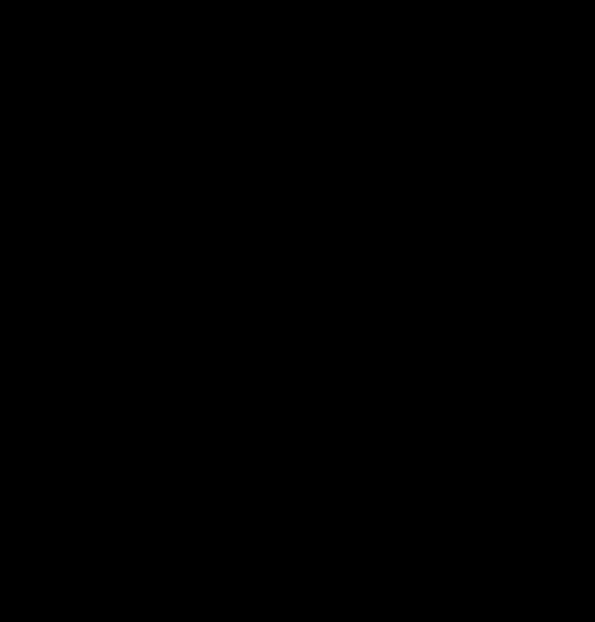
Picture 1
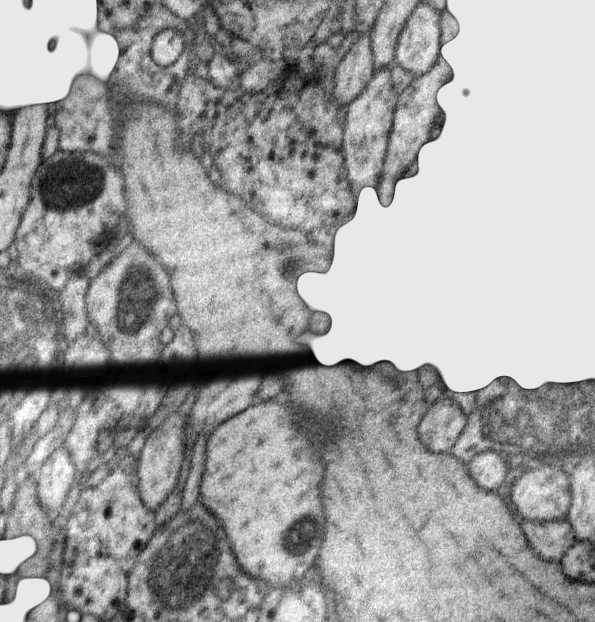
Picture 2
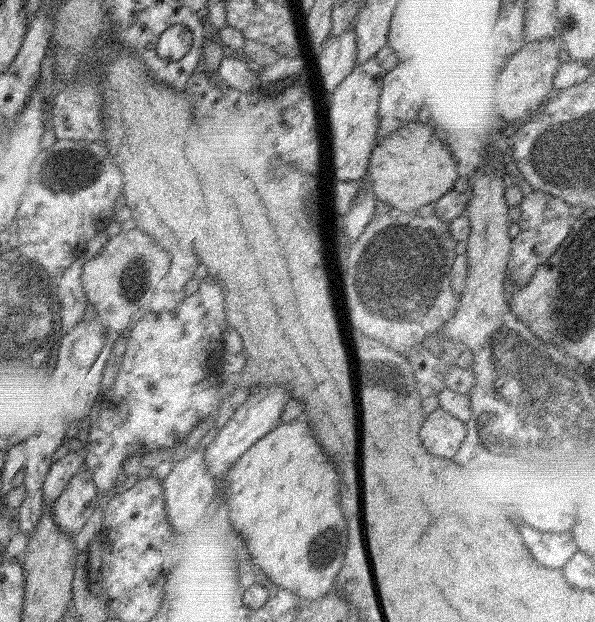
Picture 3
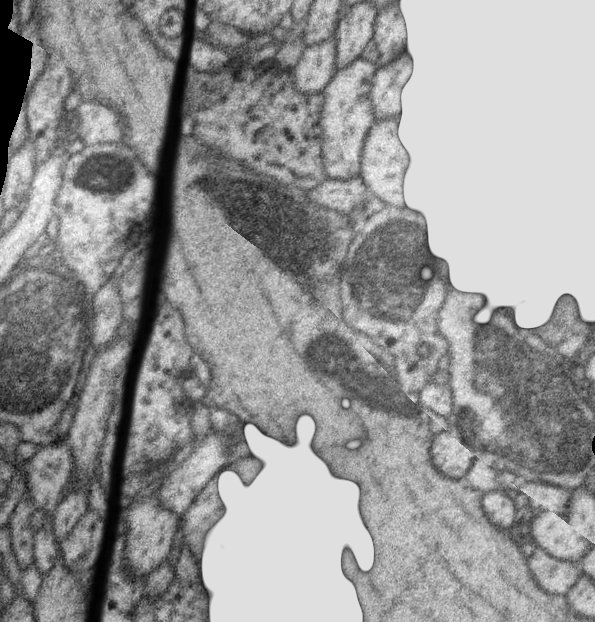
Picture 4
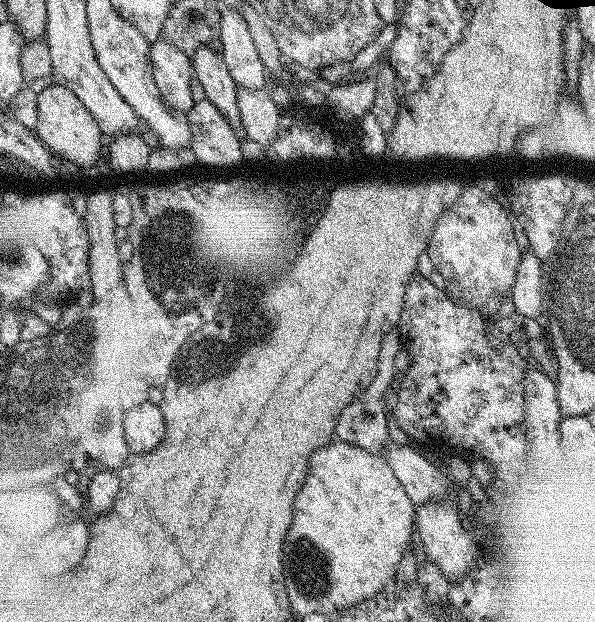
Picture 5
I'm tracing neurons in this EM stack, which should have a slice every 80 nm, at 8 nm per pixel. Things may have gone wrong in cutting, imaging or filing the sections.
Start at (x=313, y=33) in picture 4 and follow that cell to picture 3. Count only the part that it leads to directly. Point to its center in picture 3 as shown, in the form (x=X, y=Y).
(x=320, y=25)

